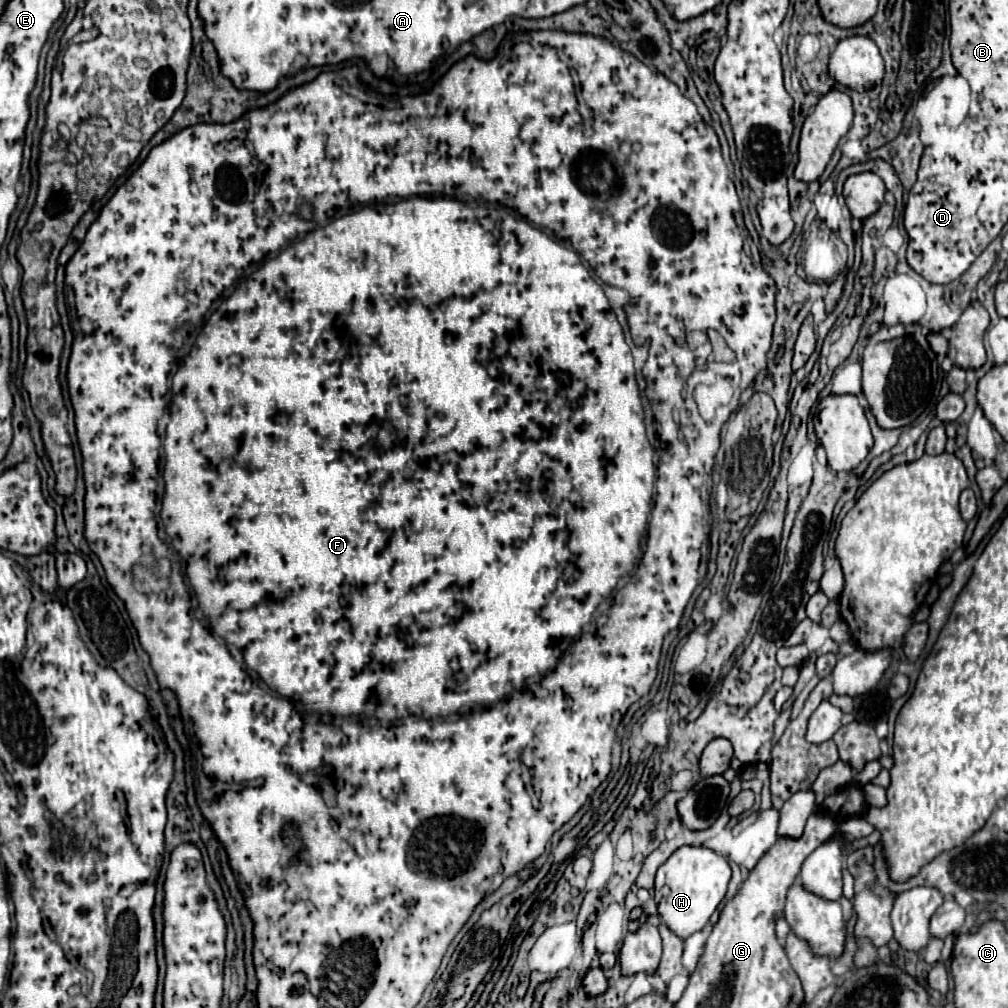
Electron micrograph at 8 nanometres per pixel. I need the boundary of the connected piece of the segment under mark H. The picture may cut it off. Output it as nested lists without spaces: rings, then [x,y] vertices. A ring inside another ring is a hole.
[[[681,846],[679,850],[675,850],[669,856],[669,860],[657,870],[655,878],[655,904],[667,928],[683,940],[703,930],[709,916],[725,898],[729,880],[731,880],[731,866],[713,850],[703,846],[697,848]]]

